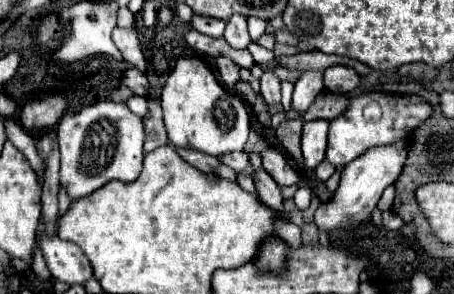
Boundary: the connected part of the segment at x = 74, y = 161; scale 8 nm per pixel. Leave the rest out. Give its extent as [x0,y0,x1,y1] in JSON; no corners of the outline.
[57,97,145,199]

